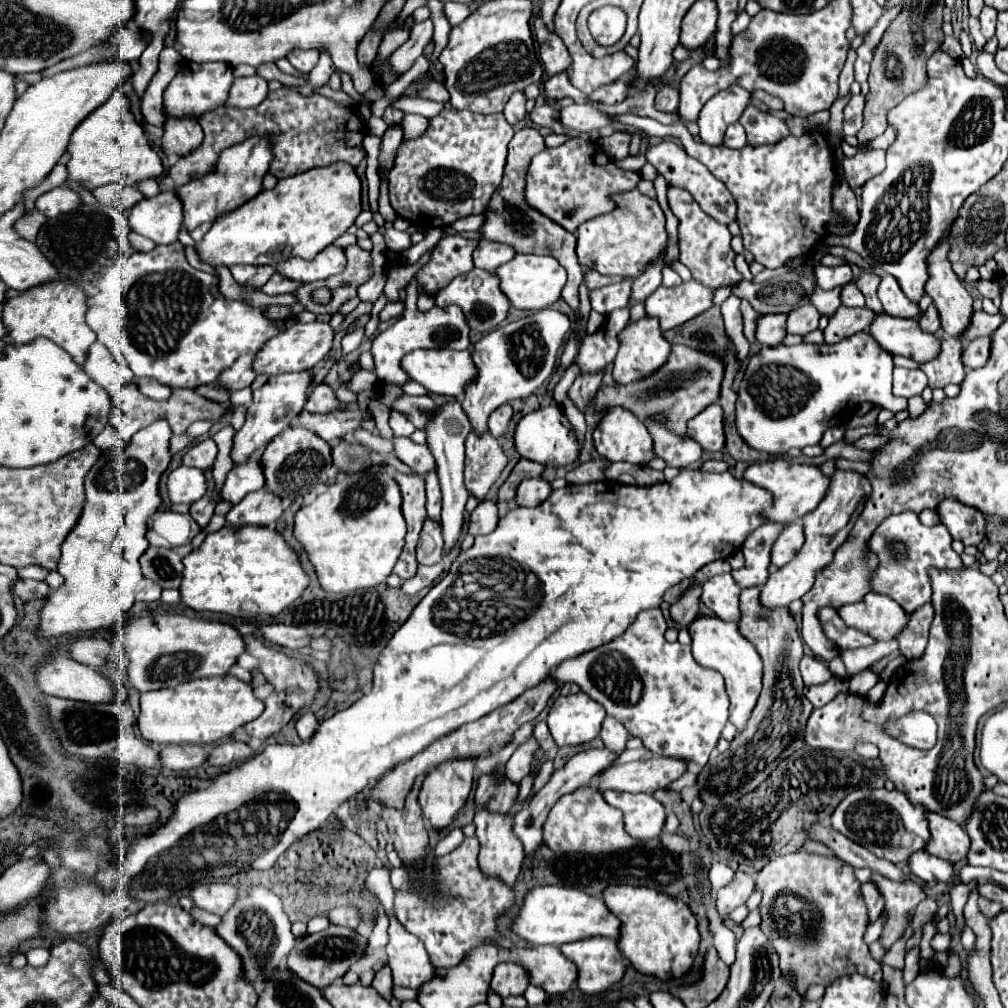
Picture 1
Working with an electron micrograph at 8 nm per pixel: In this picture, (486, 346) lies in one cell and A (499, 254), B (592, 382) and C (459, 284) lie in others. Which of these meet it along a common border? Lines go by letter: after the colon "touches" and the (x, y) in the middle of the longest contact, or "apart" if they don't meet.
A: apart
B: apart
C: touches (495, 328)

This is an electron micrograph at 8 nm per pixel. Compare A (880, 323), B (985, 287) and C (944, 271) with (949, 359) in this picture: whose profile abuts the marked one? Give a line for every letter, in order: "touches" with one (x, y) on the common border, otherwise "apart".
A: touches (934, 357)
B: apart
C: touches (953, 336)

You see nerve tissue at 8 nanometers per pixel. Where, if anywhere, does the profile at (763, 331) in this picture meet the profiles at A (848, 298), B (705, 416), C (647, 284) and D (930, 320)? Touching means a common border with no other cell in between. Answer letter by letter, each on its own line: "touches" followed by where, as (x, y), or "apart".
A: apart
B: apart
C: apart
D: apart

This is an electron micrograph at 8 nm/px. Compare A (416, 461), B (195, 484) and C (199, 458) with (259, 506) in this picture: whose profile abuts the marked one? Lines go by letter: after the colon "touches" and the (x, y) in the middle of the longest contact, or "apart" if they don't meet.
A: apart
B: apart
C: apart

